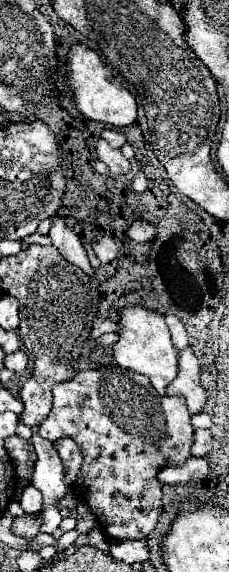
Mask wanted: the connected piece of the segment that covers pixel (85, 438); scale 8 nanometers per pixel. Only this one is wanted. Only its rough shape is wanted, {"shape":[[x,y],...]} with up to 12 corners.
{"shape":[[108,364],[52,388],[38,434],[82,450],[74,492],[146,538],[164,466],[190,456],[182,396]]}

